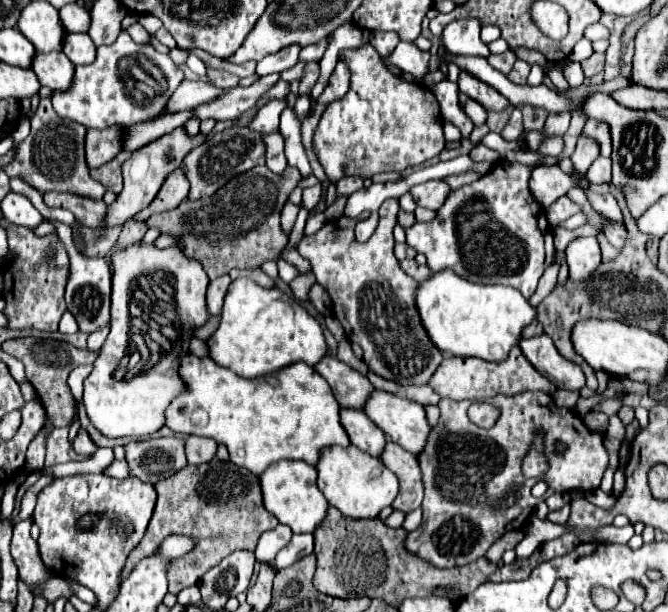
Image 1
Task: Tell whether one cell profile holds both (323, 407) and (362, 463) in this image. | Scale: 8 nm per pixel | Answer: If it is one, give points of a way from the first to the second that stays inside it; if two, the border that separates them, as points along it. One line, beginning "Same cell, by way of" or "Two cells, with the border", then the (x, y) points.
Two cells, with the border (316, 466), (318, 464), (318, 461), (320, 460), (322, 451), (324, 451), (324, 449), (333, 446), (348, 448), (351, 447), (351, 445)

